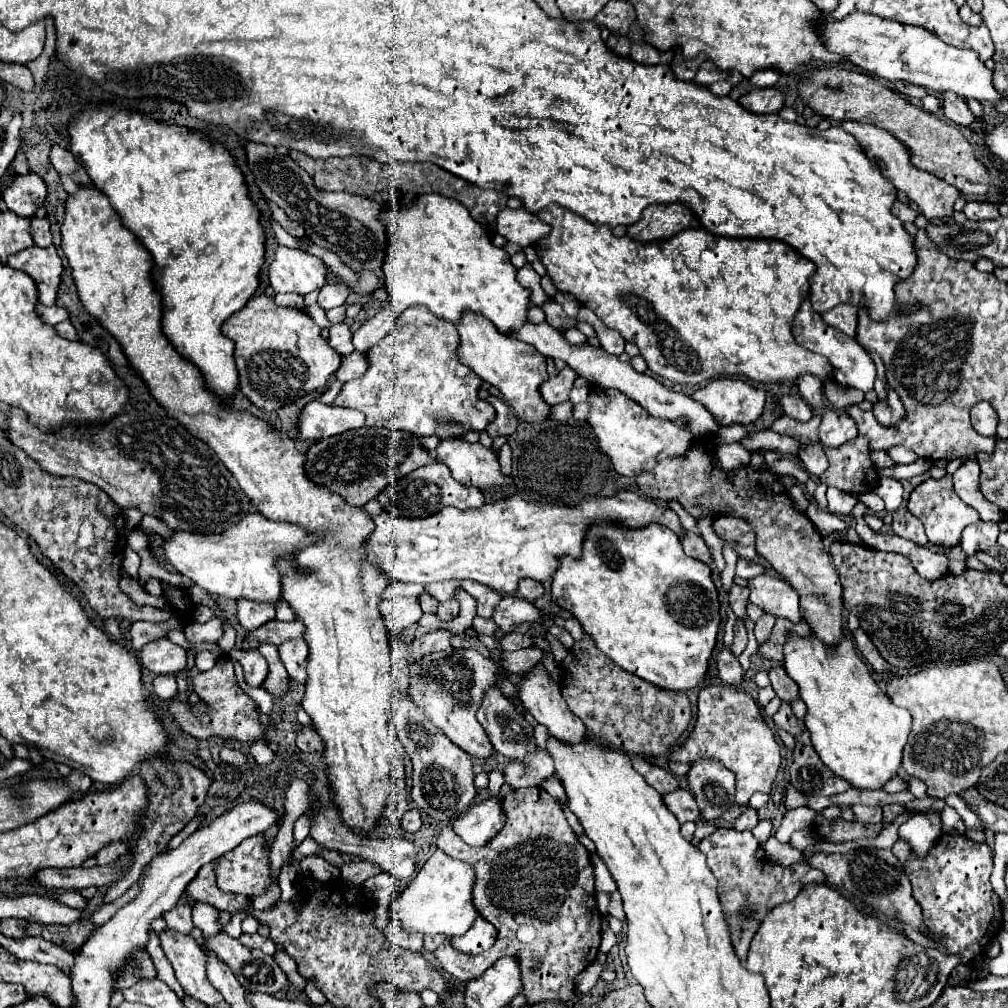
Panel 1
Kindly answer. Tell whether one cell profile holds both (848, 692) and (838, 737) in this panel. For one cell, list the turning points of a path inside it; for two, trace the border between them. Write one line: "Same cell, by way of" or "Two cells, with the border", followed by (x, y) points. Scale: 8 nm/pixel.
Same cell, by way of (862, 715)

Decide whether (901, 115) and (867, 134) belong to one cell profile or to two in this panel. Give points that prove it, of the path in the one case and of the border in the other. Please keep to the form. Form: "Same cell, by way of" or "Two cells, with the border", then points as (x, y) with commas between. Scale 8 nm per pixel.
Two cells, with the border (842, 122), (855, 120), (856, 122), (873, 124), (878, 128), (887, 130), (908, 147), (908, 150), (912, 153), (912, 164), (920, 168)

